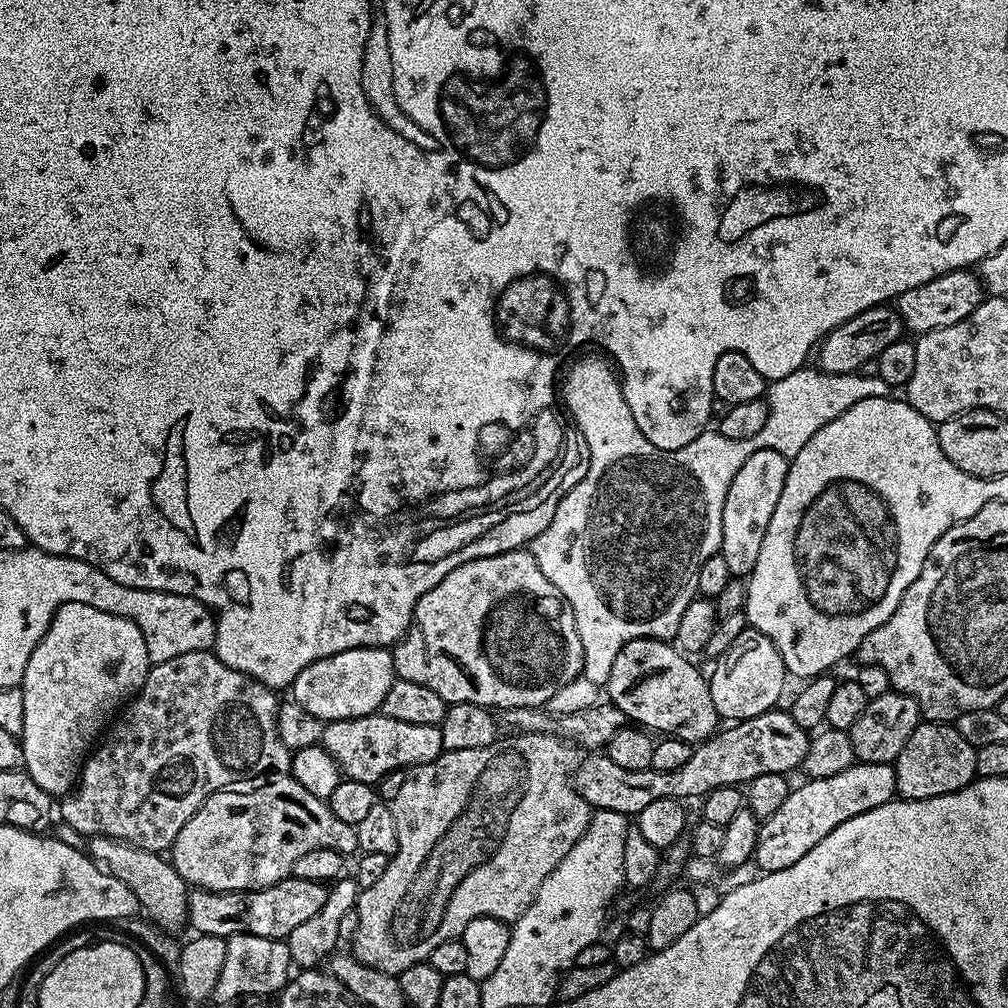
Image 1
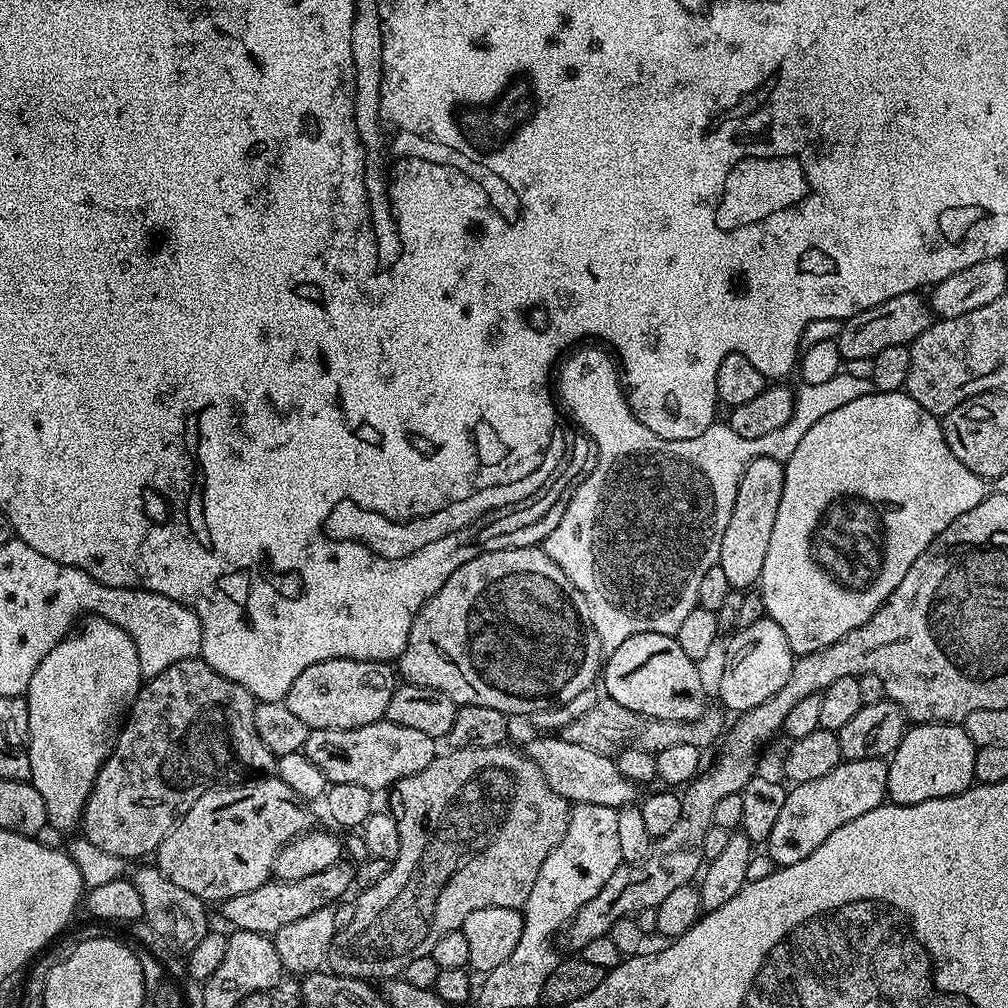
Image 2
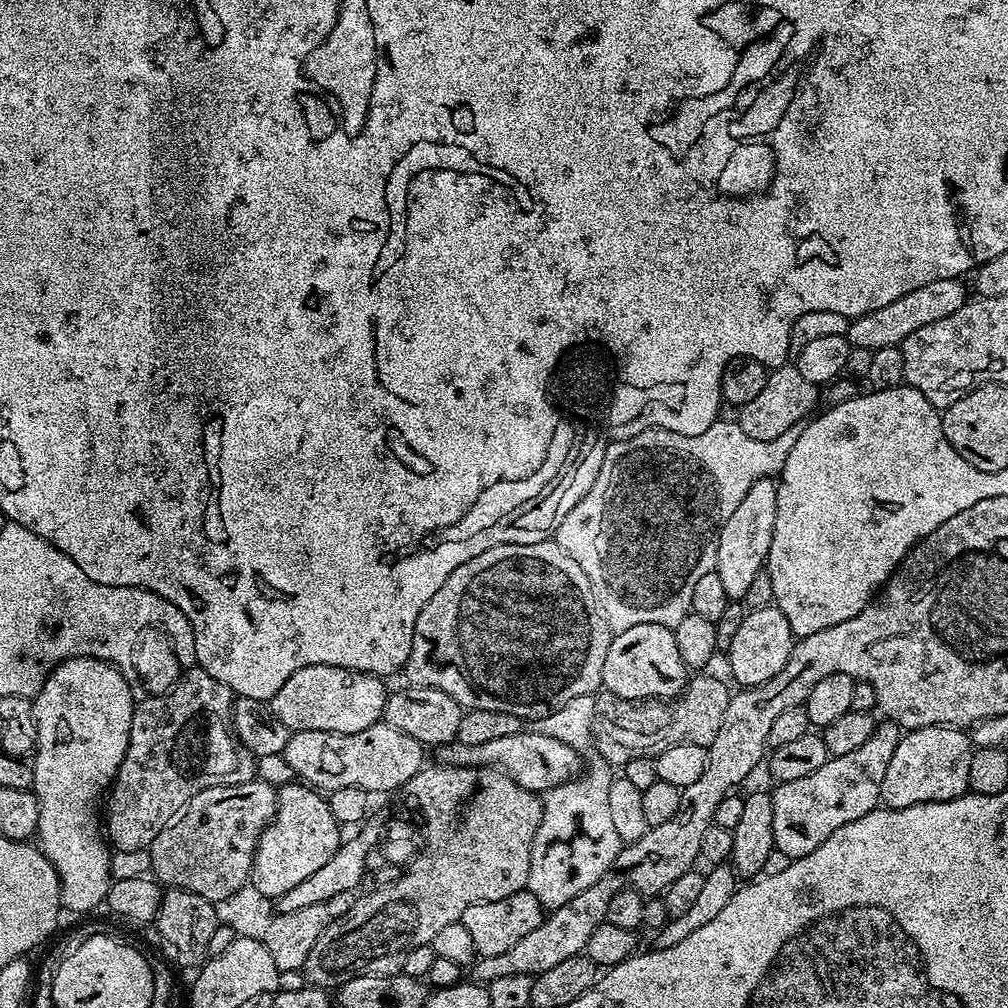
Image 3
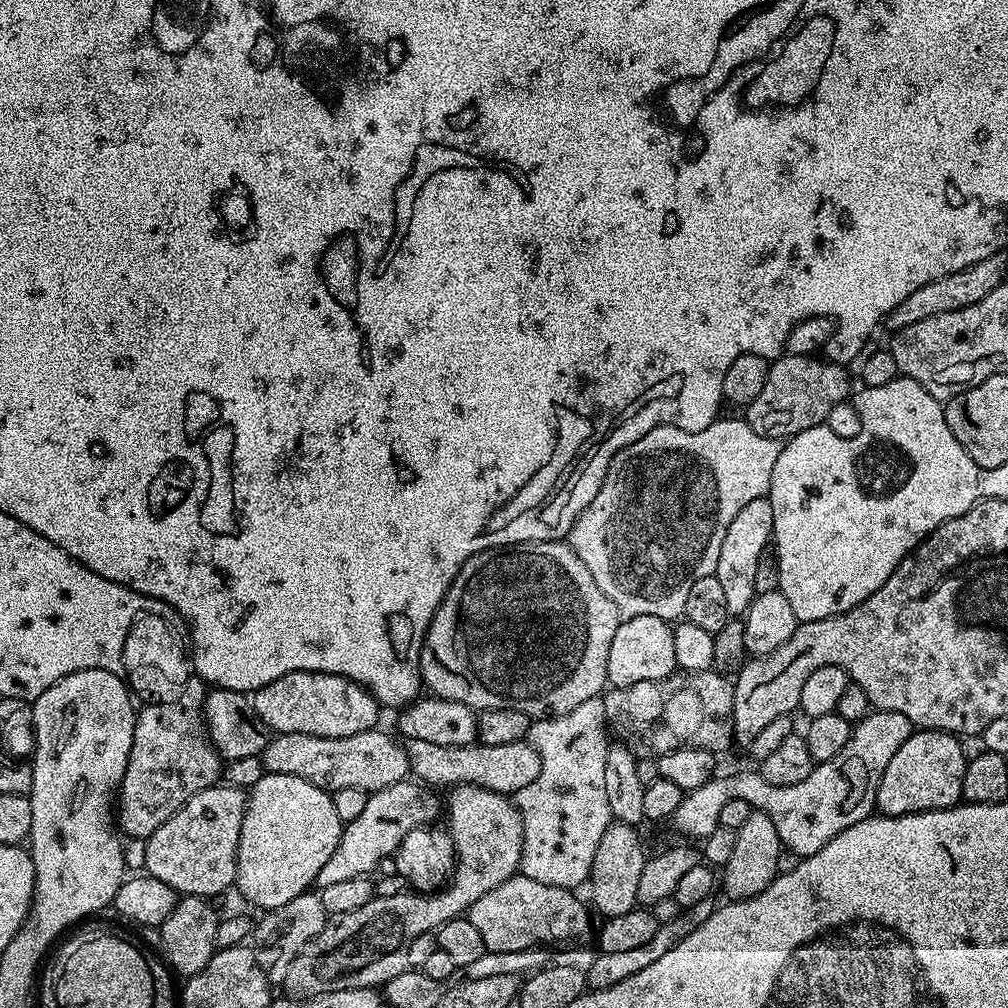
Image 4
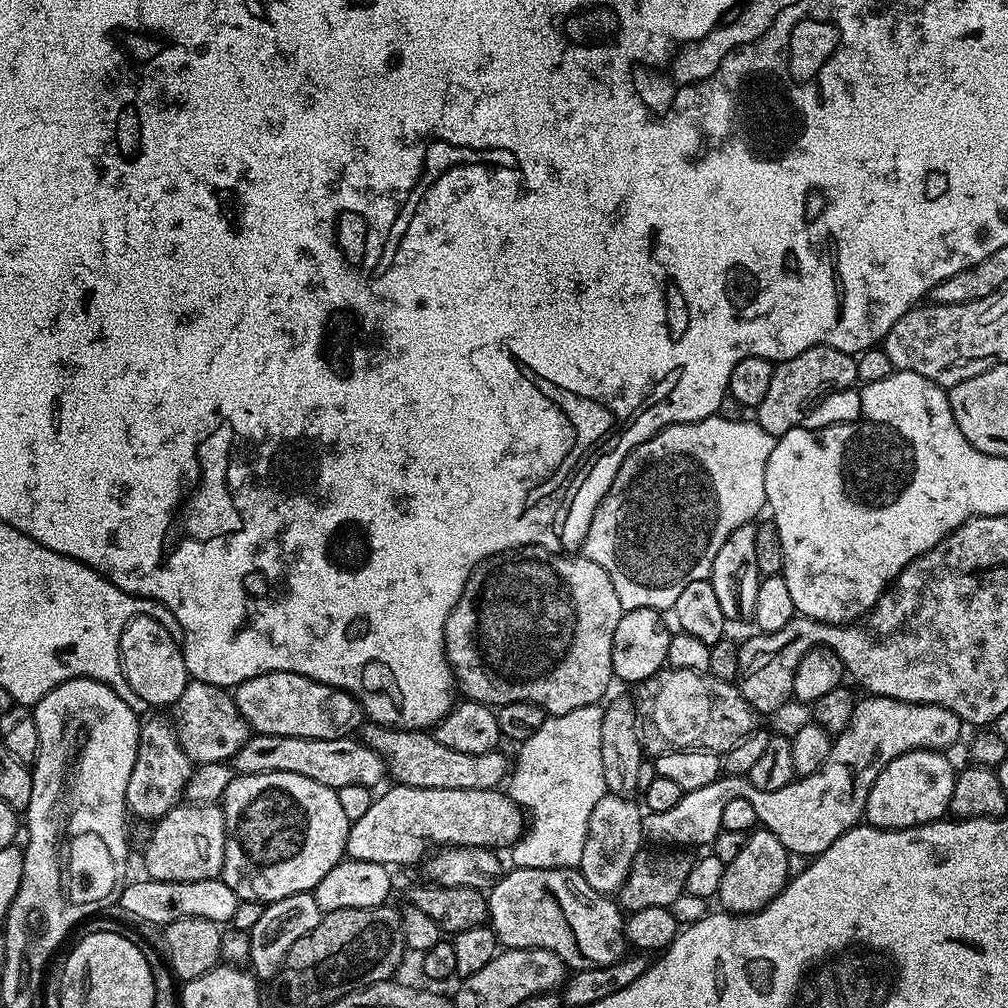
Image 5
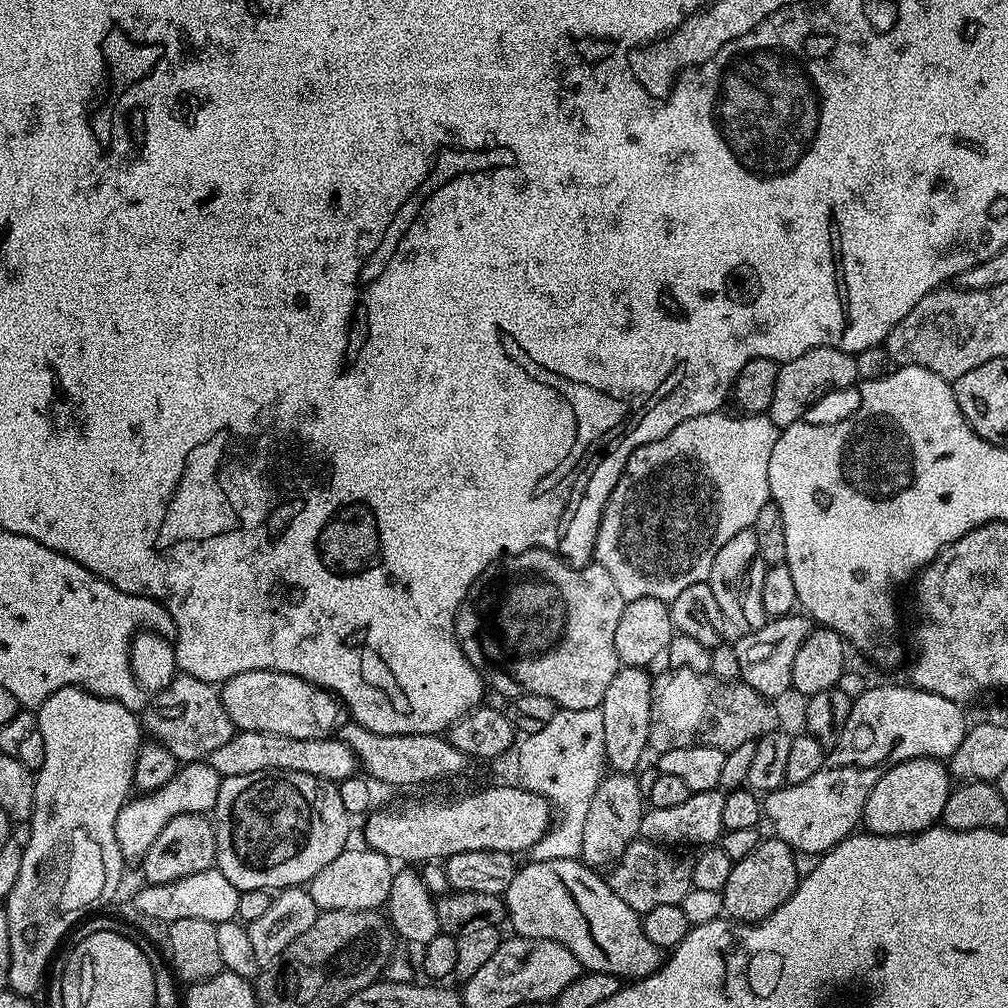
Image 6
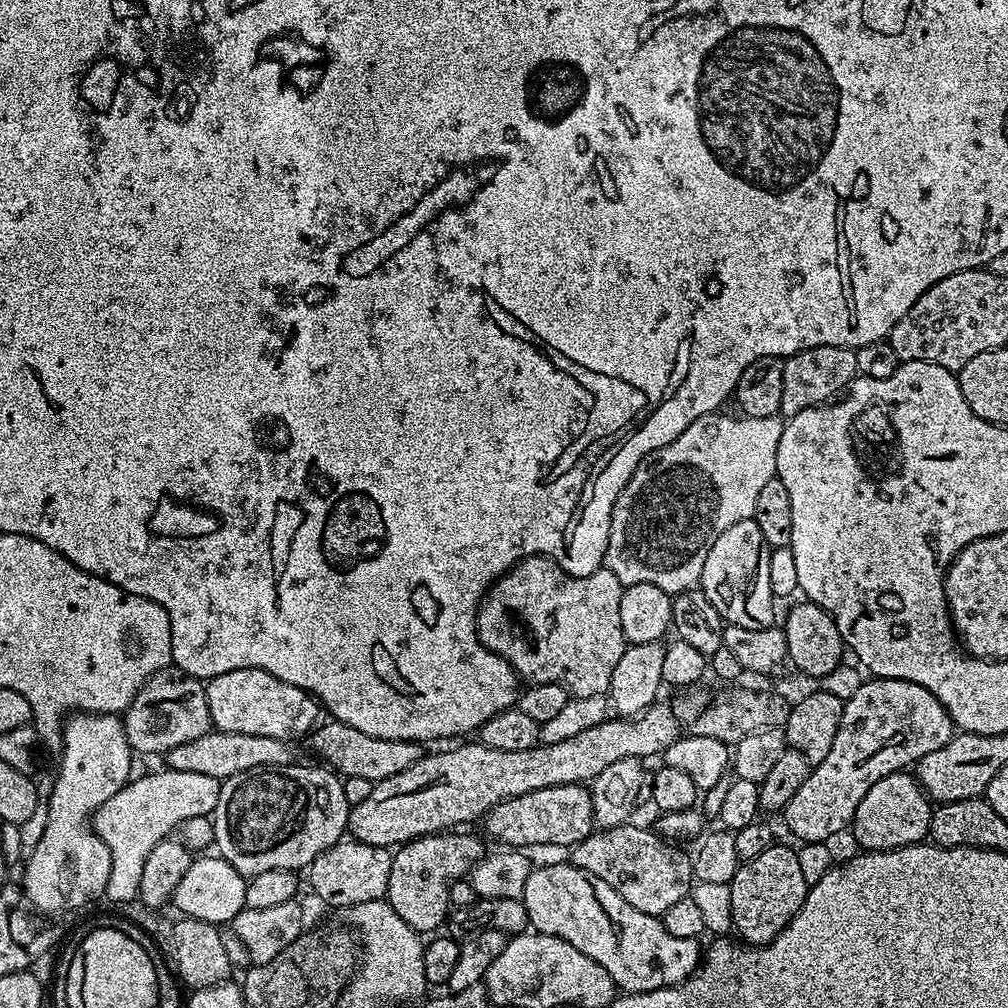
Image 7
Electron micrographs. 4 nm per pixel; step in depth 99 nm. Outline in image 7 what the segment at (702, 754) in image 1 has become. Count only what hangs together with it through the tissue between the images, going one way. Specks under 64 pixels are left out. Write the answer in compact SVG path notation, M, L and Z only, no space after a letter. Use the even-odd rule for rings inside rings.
M329 719L327 723L312 729L312 752L320 759L317 761L323 762L341 777L370 778L373 782L385 780L394 774L402 774L402 770L410 770L410 766L421 758L421 745L415 740L374 738L370 734L362 734L362 730L354 730L354 726L346 726L340 720Z

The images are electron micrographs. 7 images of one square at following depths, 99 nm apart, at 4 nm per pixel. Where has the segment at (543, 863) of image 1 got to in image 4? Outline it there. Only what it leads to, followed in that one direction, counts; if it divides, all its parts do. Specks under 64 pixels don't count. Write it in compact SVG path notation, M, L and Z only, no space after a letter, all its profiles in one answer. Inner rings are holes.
M457 784L446 796L446 831L456 844L456 867L450 883L431 893L415 890L399 892L393 896L376 896L358 910L346 910L346 914L329 916L323 930L317 934L294 958L282 985L283 991L294 998L314 998L314 994L330 994L330 990L354 990L376 988L398 977L410 968L408 955L410 942L427 932L435 933L446 922L463 917L468 907L482 894L490 894L502 882L517 875L524 850L524 819L515 803L505 793L479 788L473 784Z

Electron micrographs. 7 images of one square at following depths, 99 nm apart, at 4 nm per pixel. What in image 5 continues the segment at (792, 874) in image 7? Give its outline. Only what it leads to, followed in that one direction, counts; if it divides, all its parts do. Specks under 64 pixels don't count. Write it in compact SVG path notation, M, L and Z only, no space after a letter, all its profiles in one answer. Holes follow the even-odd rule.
M760 826L747 833L738 858L724 866L722 886L718 893L719 907L723 911L737 914L757 912L765 908L788 885L789 855L782 842L778 842L776 835L767 828Z

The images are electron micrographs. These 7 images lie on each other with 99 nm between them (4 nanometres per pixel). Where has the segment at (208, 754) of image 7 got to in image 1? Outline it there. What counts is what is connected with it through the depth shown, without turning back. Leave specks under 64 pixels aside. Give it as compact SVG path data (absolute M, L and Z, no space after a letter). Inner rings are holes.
M379 714L327 721L320 744L347 779L373 786L379 785L385 776L397 772L399 768L434 762L434 758L444 751L439 724L414 726L414 722L398 722L398 718L386 718Z

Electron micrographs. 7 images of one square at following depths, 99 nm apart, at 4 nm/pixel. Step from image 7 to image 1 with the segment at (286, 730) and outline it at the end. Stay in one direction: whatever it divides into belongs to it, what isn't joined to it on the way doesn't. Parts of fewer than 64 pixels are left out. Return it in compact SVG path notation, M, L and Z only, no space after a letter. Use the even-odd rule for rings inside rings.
M351 648L322 658L294 678L291 699L322 721L362 718L379 713L386 690L398 679L392 652L386 648Z

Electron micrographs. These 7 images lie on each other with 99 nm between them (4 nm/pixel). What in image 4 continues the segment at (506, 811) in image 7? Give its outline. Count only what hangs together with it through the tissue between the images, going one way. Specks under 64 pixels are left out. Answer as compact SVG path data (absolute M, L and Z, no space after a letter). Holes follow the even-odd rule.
M411 779L398 782L394 786L386 786L382 790L371 793L362 814L354 818L354 822L343 825L340 841L330 854L326 866L318 870L315 882L317 889L334 886L337 882L346 882L349 878L368 876L383 862L398 850L398 846L415 828L422 828L433 823L436 815L441 815L442 800L435 791L413 782Z

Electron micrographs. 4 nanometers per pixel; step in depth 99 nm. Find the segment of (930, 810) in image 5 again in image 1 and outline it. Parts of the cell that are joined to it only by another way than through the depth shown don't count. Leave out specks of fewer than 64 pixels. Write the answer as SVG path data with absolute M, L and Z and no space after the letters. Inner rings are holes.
M921 722L896 759L897 793L906 800L921 800L962 790L977 779L976 749L951 723Z

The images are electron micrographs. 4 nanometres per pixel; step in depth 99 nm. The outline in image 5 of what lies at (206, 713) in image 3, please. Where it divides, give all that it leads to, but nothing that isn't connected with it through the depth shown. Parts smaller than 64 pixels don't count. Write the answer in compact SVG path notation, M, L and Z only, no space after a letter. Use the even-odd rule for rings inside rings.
M145 719L140 725L140 745L138 754L134 762L134 771L130 773L130 786L126 786L126 798L128 811L133 817L141 816L144 820L155 822L161 816L176 807L185 799L188 781L194 775L194 765L191 758L185 754L181 744L180 737L177 735L177 729L171 723L169 725L164 720L147 720Z

